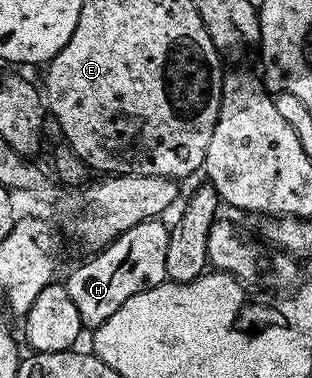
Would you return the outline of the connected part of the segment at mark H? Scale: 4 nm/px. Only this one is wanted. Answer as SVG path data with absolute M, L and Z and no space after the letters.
M161 218L140 221L140 225L132 225L120 237L116 237L107 247L89 256L87 263L82 263L67 279L64 286L68 289L68 297L72 305L80 313L83 328L93 329L104 325L128 297L136 297L136 293L144 293L156 285L167 282L164 269L164 257L168 255L168 237L170 227L162 224Z

